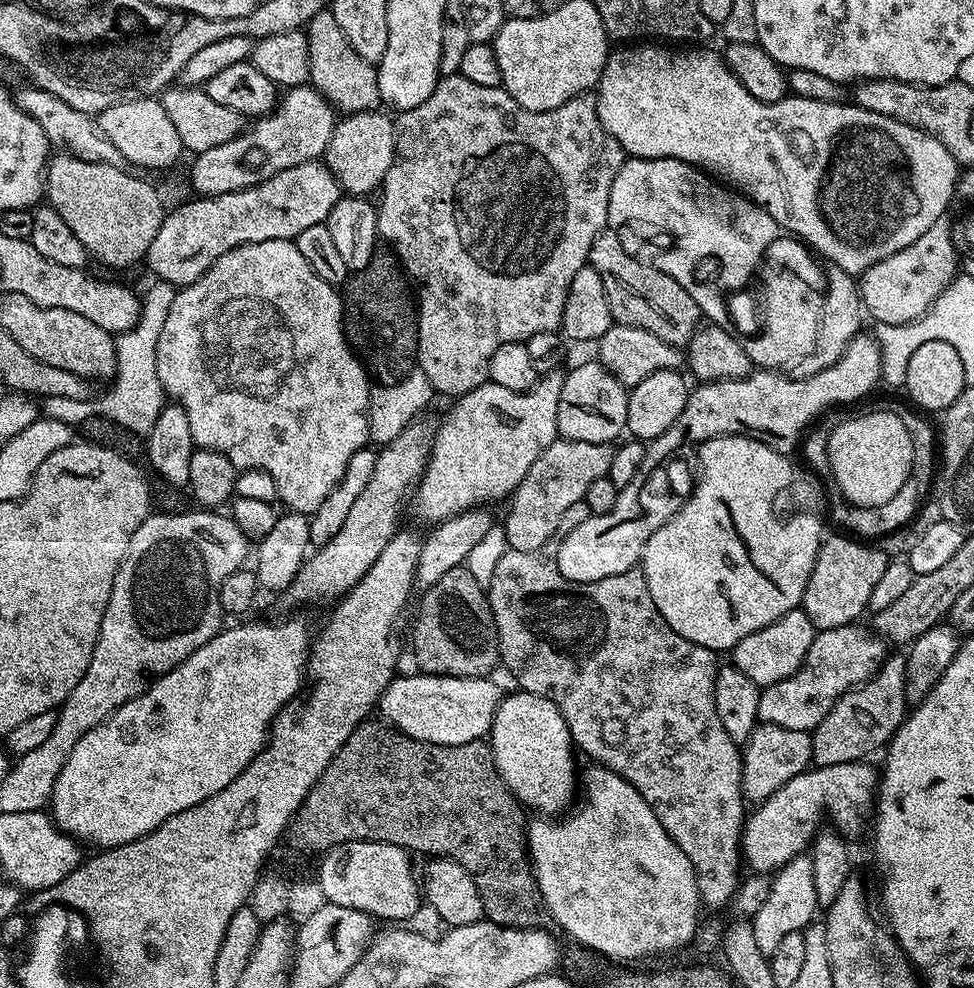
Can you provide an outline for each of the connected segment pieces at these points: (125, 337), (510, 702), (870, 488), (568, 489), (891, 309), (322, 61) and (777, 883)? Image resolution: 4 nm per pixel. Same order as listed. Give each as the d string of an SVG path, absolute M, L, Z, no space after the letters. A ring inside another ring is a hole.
M155 281L148 292L143 293L140 301L139 316L133 328L119 333L116 343L116 375L111 381L108 393L100 400L99 415L113 420L122 426L125 433L132 432L140 438L147 438L158 414L164 408L166 397L162 382L158 382L158 337L162 335L162 325L166 323L166 314L174 306L175 287L164 281Z
M523 690L515 691L509 696L507 693L501 699L498 710L494 714L490 743L492 757L496 759L496 768L502 774L506 786L514 793L525 809L538 808L546 811L543 812L546 814L563 813L573 803L572 795L575 792L577 795L578 792L576 760L572 757L572 752L574 753L572 735L558 710L558 706L554 706L554 702L550 702L545 696L535 696Z
M868 410L865 416L852 416L844 420L828 434L828 471L830 480L836 483L835 491L843 496L849 504L857 504L859 508L882 506L882 502L890 502L898 490L902 490L902 482L906 482L911 472L913 461L913 443L905 423L896 413L876 412Z
M557 438L553 444L546 446L542 454L538 454L538 459L534 461L534 466L526 470L526 478L516 487L516 491L510 497L512 505L508 508L508 517L502 521L502 527L508 547L514 550L538 550L549 543L548 539L553 539L558 530L558 522L562 514L566 514L566 506L574 506L574 502L584 499L586 490L590 490L591 484L608 475L610 462L614 448L612 444L599 444L598 442L574 442Z
M947 219L934 222L918 242L910 242L902 250L874 262L859 277L860 299L865 313L873 316L876 324L908 324L927 312L931 304L946 290L948 283L956 279L958 249L954 243L954 228Z
M330 10L319 12L314 14L314 18L310 18L304 37L310 54L308 79L311 87L326 97L337 113L370 112L381 103L377 65L362 58L362 54L358 54L358 50L350 46L346 34L342 34L342 26L338 26L338 18L334 18Z
M801 854L794 857L789 864L784 864L772 876L770 894L758 914L751 917L750 923L758 950L764 956L774 954L774 950L786 934L803 932L813 923L812 915L818 912L816 895L814 894L814 866L811 855Z

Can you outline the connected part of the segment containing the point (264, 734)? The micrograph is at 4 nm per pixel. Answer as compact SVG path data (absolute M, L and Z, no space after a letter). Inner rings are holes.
M280 620L277 624L240 623L244 622L233 623L236 624L233 628L225 627L217 632L214 638L210 638L210 642L206 642L206 646L194 650L194 654L186 657L177 668L170 670L159 680L153 680L152 685L138 698L126 702L114 715L106 717L101 724L94 726L94 730L78 738L78 746L74 746L70 758L66 758L66 766L62 766L62 774L58 774L58 782L54 782L50 801L50 815L62 831L69 836L75 836L77 841L85 845L86 843L97 844L95 847L100 850L117 848L126 842L134 842L150 834L155 828L162 826L166 818L174 818L174 814L182 814L182 810L190 810L190 806L198 806L198 802L210 798L210 794L218 794L218 790L230 786L230 782L234 782L234 778L238 778L238 774L242 774L242 770L250 766L252 759L267 744L268 734L272 731L276 715L297 696L305 683L310 632L308 636L308 628L300 620Z

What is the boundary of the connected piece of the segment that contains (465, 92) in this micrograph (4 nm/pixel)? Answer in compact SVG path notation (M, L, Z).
M459 74L441 78L434 94L430 94L426 102L399 113L394 123L396 153L378 192L380 200L378 199L376 230L379 239L388 243L385 245L396 253L404 271L418 285L418 368L429 379L433 393L440 395L441 392L447 398L455 398L489 383L490 358L494 358L494 350L498 350L498 346L523 344L534 338L534 334L560 332L562 310L566 306L570 282L574 282L574 274L578 274L578 270L588 264L594 238L598 238L598 234L609 227L610 186L614 186L614 178L618 178L618 170L624 165L626 153L616 139L606 134L598 118L598 106L592 92L578 94L570 98L570 102L554 110L535 112L518 106L518 102L514 102L512 95L504 91L503 87L477 86L475 82L470 82L470 78Z

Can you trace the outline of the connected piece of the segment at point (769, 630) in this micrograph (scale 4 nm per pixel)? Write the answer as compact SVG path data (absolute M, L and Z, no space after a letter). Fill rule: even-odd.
M803 607L790 610L782 618L770 622L770 626L762 626L762 630L746 634L742 642L734 645L730 650L731 667L742 670L742 674L746 674L750 682L761 686L782 682L782 678L790 678L790 674L794 674L802 666L806 650L810 650L810 642L814 642L817 631Z

